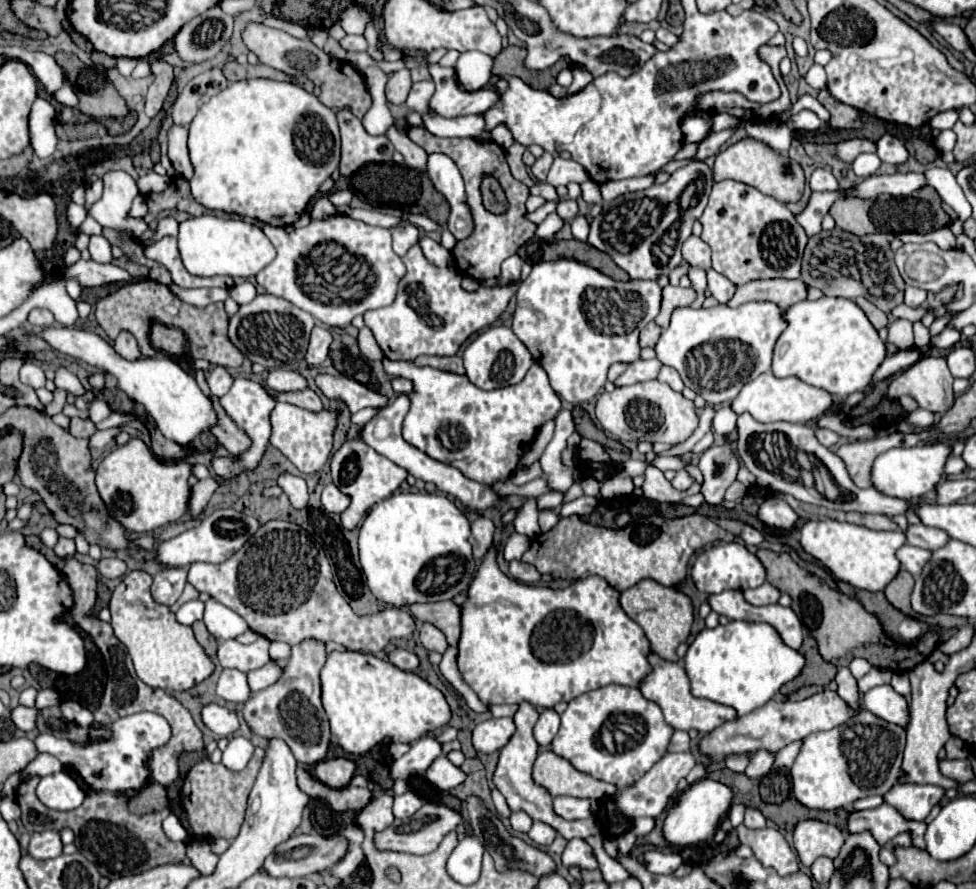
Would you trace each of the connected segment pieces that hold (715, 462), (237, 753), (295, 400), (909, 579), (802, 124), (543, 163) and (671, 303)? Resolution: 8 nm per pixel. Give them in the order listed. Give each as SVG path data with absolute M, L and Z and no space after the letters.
M711 446L703 452L699 460L699 470L703 472L705 484L701 488L707 504L723 502L725 490L735 482L739 462L729 446Z
M233 736L223 752L223 764L229 770L243 770L253 754L253 744L243 736Z
M263 384L263 388L277 400L277 402L289 402L289 404L295 404L299 408L305 408L305 410L311 410L311 412L317 412L323 408L319 396L311 390L311 388L303 388L303 390L295 390L295 392L275 392L271 390L269 386Z
M899 570L899 574L885 586L885 596L897 610L901 610L903 614L915 618L917 614L909 606L911 590L913 590L913 576L907 570Z
M801 110L801 112L793 114L787 124L789 124L789 128L791 128L793 132L797 132L797 130L813 132L813 130L817 130L817 128L821 126L821 120L817 118L815 112L811 112L811 110Z
M543 152L543 156L541 156L541 158L535 162L535 166L531 168L533 176L543 182L545 176L547 176L547 172L549 172L549 168L551 168L551 164L553 164L553 154L551 154L551 152Z
M665 286L663 288L663 300L661 300L661 312L655 318L655 322L665 328L669 326L669 314L673 312L673 308L679 306L691 306L695 302L695 290L693 288L681 288L681 286Z

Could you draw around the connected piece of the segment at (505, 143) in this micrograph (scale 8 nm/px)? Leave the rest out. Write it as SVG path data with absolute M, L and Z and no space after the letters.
M499 124L499 126L495 126L495 130L491 132L491 136L493 136L493 140L501 146L501 148L509 148L515 140L513 140L513 134L511 134L511 130L505 126L505 124Z

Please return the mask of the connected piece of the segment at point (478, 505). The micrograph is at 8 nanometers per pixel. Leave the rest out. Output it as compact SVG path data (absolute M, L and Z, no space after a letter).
M399 394L387 408L383 408L383 410L379 412L379 416L383 416L383 418L387 418L387 420L391 422L391 434L389 434L387 438L377 438L377 436L375 436L375 420L371 420L371 422L367 422L367 424L363 426L363 438L365 438L365 442L367 442L369 446L373 446L377 452L385 454L385 456L387 456L389 460L393 460L395 464L403 466L411 476L415 476L415 478L419 478L419 480L425 480L425 482L437 484L437 488L439 488L441 492L445 492L445 494L457 498L459 502L463 502L463 504L465 504L467 508L471 508L473 512L485 512L485 510L501 508L501 506L505 504L505 496L497 494L497 492L493 490L493 486L479 484L479 482L475 482L475 480L465 478L457 468L429 458L427 454L423 454L421 450L417 450L415 446L409 446L409 444L401 438L401 422L403 422L405 414L409 412L409 406L411 406L409 396Z

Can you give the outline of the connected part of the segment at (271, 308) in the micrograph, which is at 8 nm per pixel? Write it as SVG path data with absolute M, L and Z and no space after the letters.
M259 294L253 302L239 306L237 314L229 318L229 340L239 348L239 352L251 362L259 362L269 370L275 368L297 368L305 358L309 334L315 326L315 318L287 302L285 298L277 298L271 294Z

